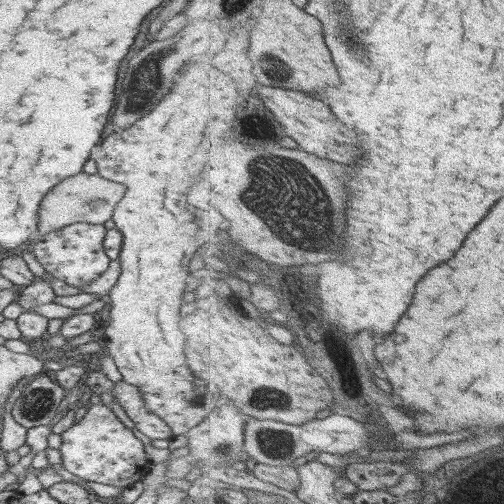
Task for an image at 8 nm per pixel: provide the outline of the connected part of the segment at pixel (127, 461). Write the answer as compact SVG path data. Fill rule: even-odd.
M101 402L88 407L81 420L73 423L59 436L60 464L67 472L79 478L122 488L141 481L147 472L149 462L143 444L133 435L133 431L125 432L109 406Z

